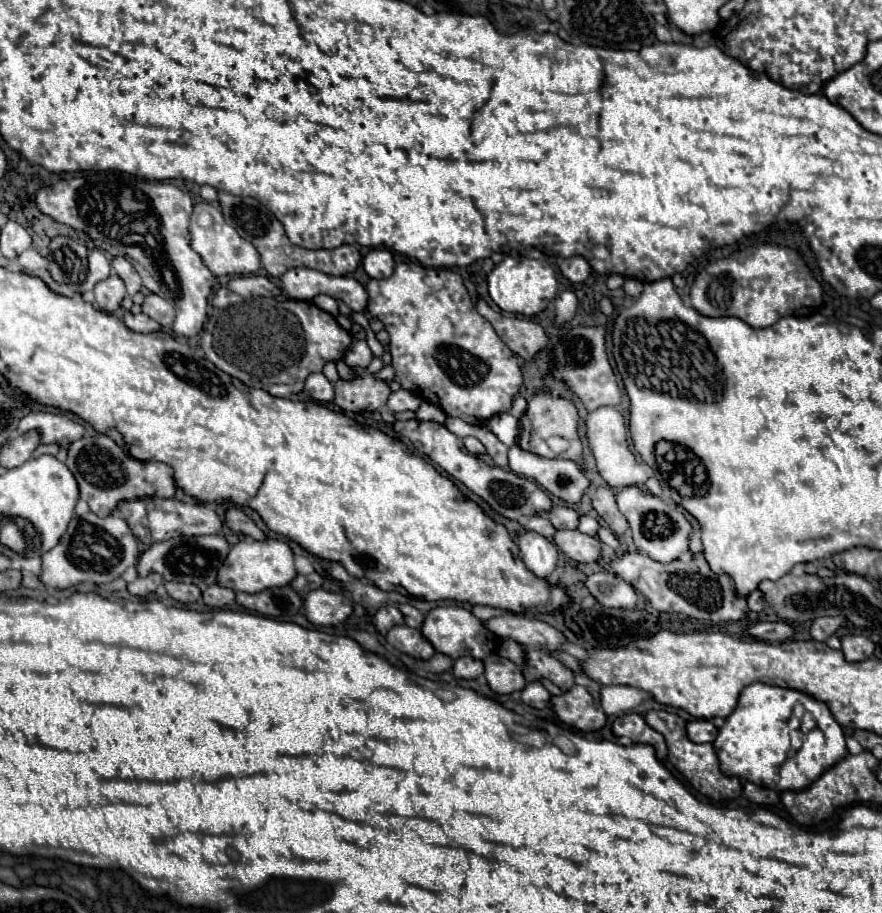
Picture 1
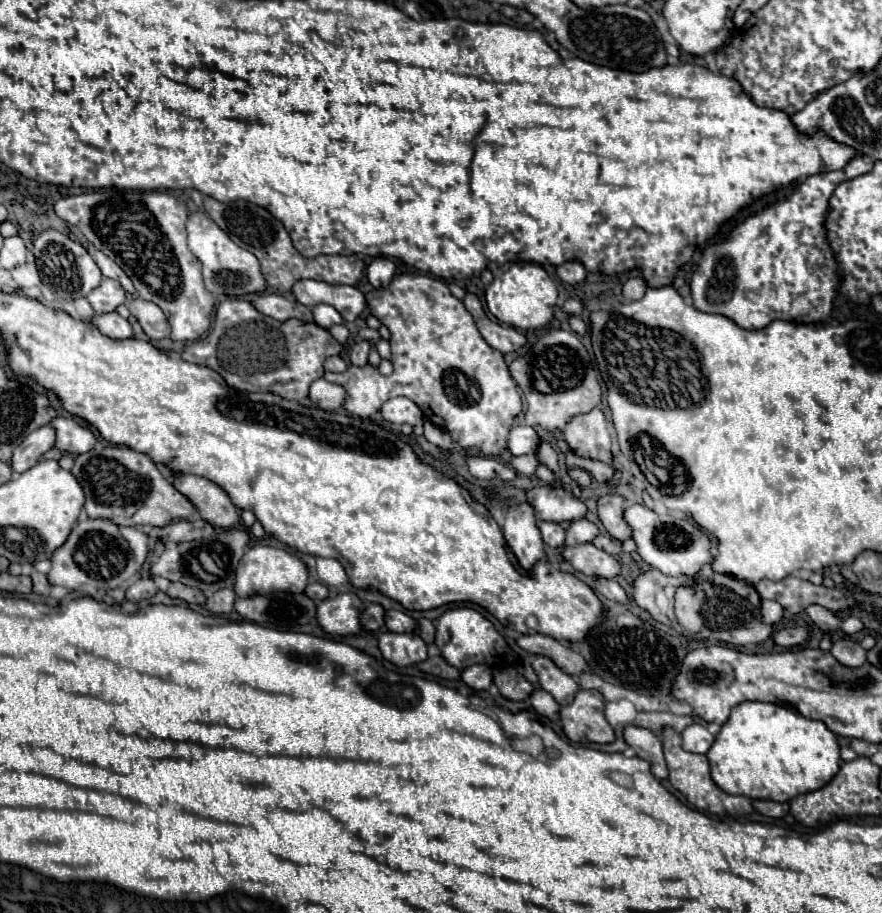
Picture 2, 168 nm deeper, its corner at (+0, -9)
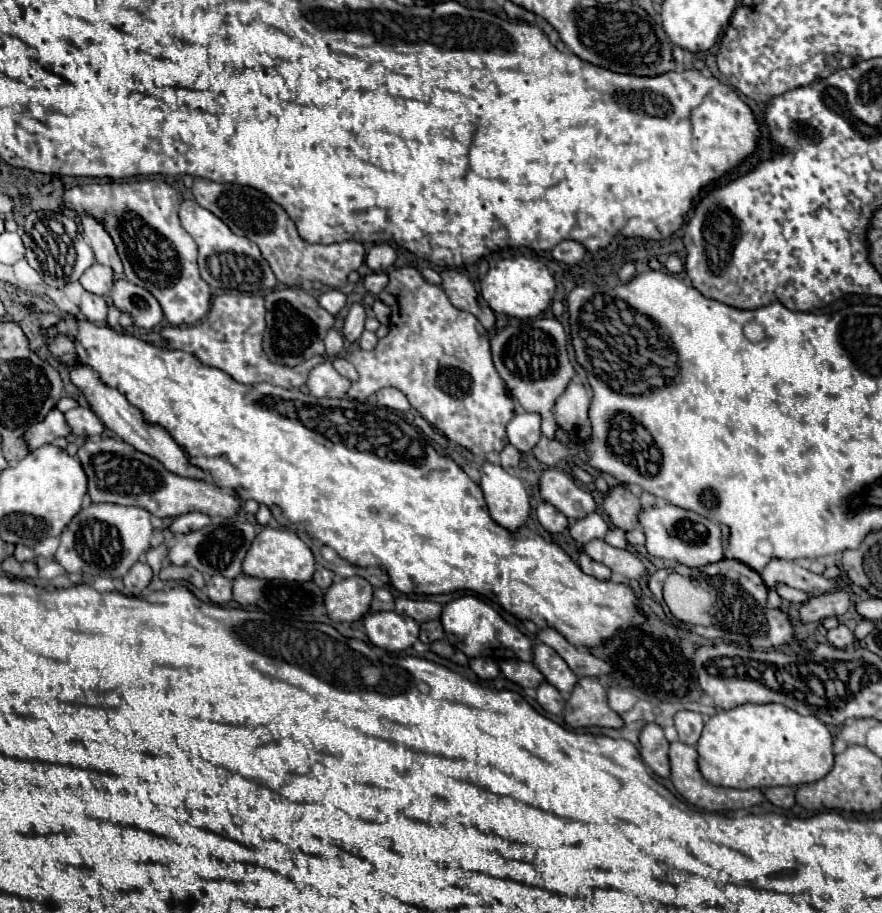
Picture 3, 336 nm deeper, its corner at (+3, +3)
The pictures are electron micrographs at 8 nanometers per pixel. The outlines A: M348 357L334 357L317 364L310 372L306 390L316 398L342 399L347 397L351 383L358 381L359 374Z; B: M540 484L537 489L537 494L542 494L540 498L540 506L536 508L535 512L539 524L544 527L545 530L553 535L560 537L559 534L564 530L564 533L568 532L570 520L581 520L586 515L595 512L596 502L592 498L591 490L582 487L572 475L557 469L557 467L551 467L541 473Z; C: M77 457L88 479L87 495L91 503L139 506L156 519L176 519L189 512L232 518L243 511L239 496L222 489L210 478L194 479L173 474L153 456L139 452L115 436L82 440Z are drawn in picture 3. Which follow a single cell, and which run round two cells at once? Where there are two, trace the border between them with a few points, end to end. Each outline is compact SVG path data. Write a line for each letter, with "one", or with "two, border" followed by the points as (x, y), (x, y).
A: two, border (331, 359), (333, 367), (350, 383)
B: two, border (540, 500), (551, 503), (569, 520)
C: one

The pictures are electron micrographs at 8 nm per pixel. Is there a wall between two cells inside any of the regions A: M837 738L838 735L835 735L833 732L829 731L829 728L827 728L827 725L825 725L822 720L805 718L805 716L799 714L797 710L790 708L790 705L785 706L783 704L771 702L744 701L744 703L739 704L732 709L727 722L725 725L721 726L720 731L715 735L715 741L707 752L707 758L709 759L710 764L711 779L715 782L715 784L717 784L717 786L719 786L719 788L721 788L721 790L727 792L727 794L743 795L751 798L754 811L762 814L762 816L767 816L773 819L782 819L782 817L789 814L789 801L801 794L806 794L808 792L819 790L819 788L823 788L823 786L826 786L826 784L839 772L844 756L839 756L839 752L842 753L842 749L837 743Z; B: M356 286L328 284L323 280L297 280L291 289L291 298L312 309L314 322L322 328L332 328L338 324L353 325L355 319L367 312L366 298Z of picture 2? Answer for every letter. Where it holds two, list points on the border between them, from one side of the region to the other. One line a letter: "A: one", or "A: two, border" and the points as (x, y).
A: two, border (752, 800), (773, 799), (775, 801), (788, 802)
B: two, border (312, 309), (318, 303), (328, 303), (345, 323)

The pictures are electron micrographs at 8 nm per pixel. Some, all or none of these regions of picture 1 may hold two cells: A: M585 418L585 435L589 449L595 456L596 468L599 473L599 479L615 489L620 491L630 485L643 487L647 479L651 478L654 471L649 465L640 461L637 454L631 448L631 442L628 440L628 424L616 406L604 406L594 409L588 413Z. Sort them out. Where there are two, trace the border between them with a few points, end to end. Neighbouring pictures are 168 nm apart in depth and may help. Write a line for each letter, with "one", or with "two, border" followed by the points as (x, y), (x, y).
A: one

